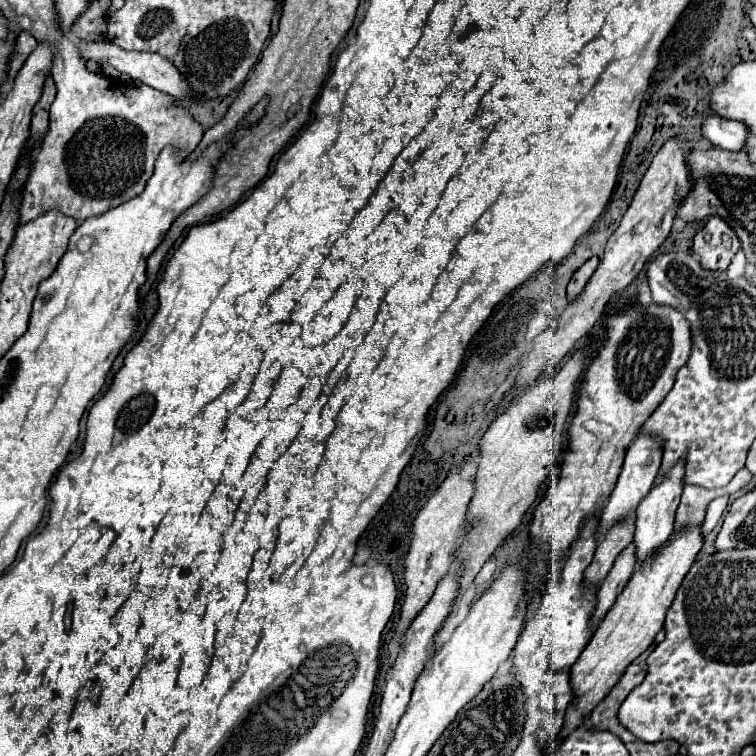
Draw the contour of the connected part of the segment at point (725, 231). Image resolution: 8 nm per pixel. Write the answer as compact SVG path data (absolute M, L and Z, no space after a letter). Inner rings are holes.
M720 217L710 221L694 237L694 253L700 255L700 265L708 271L726 271L732 257L740 249L736 233Z

